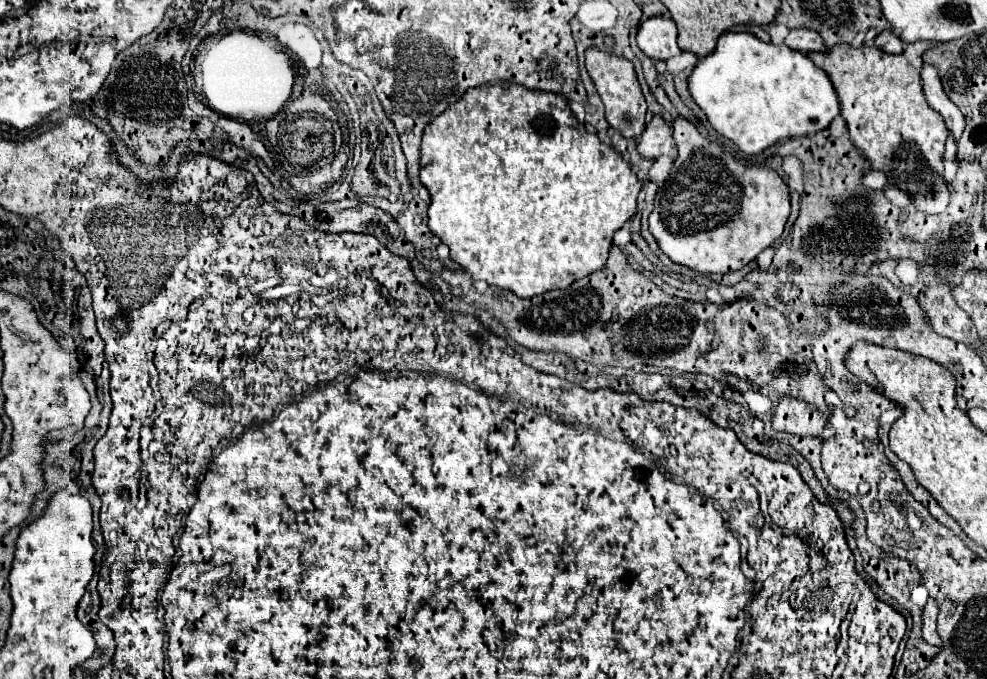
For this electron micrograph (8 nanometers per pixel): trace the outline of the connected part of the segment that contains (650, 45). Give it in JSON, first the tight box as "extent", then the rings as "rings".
{"extent":[638,16,682,60],"rings":[[[654,16],[640,24],[638,48],[652,60],[668,60],[678,56],[682,50],[676,44],[676,24],[670,16]]]}

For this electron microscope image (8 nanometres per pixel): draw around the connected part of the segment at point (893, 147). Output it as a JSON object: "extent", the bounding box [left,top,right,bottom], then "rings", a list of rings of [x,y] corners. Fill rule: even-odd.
{"extent":[808,44,948,196],"rings":[[[906,44],[904,52],[902,54],[886,54],[882,50],[878,50],[876,46],[860,46],[860,48],[854,48],[854,46],[834,46],[830,52],[820,52],[820,54],[808,54],[812,58],[812,62],[822,68],[828,76],[830,76],[830,82],[838,94],[838,100],[840,100],[840,114],[842,118],[846,120],[848,124],[848,132],[850,132],[850,140],[852,144],[856,146],[856,150],[870,162],[870,168],[872,170],[880,170],[886,174],[888,182],[900,190],[904,190],[908,196],[920,196],[920,194],[926,194],[926,186],[928,184],[948,184],[944,180],[944,144],[946,144],[946,138],[948,138],[948,132],[946,132],[946,126],[944,126],[944,120],[942,116],[938,116],[938,112],[934,112],[928,104],[926,104],[926,98],[922,96],[922,84],[920,84],[920,72],[922,72],[922,50],[928,50],[932,44]]]}

